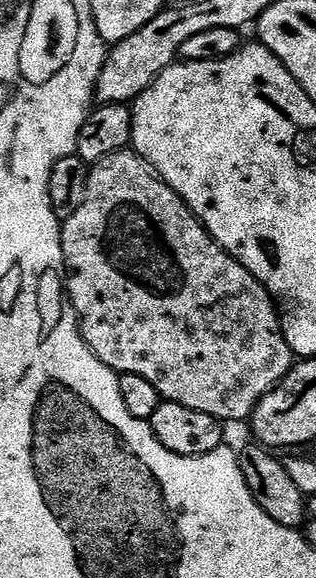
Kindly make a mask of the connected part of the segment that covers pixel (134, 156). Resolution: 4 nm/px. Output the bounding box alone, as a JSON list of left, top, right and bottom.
[60,151,294,422]

